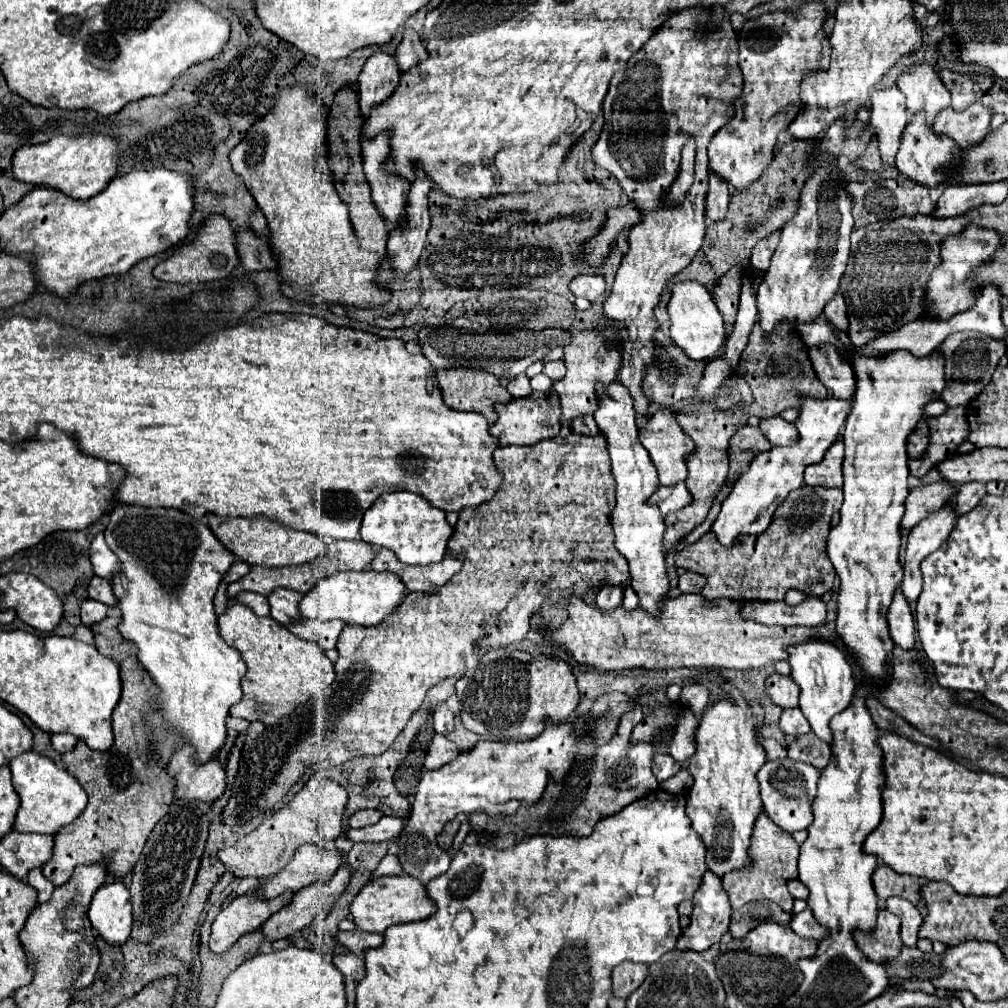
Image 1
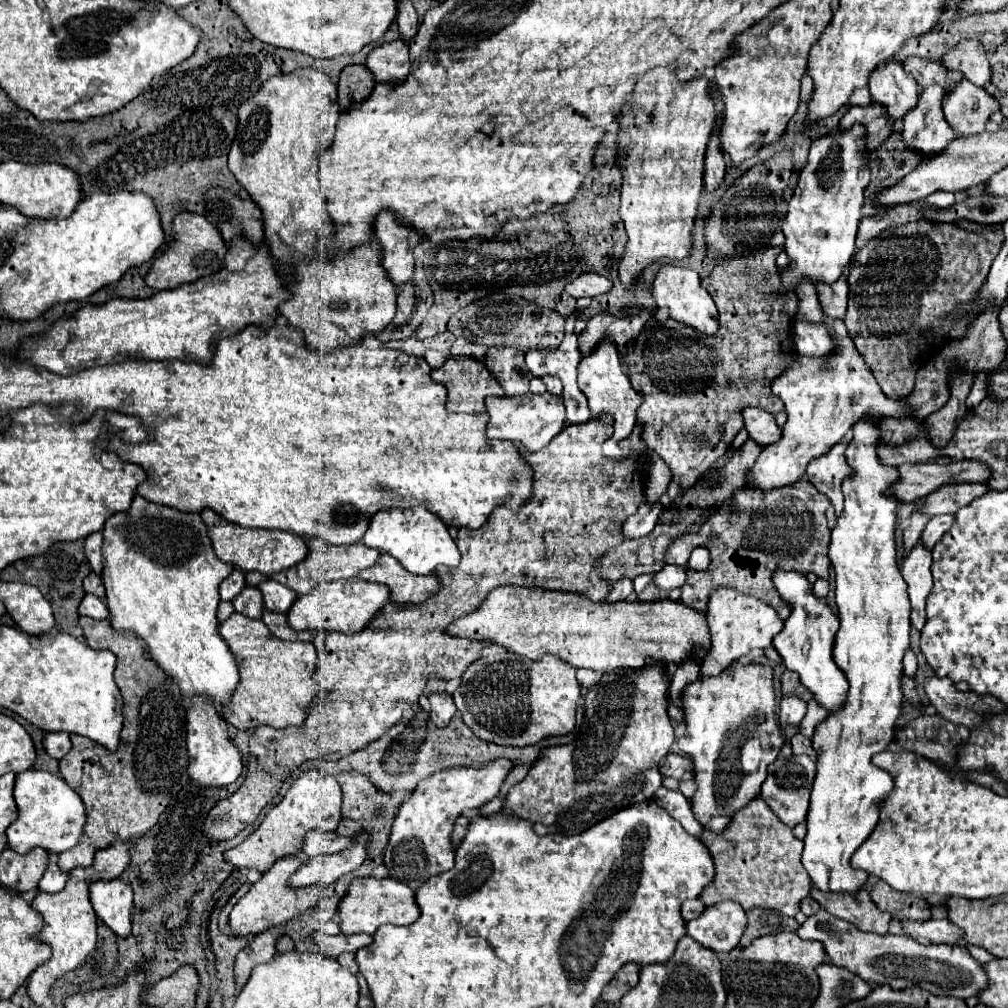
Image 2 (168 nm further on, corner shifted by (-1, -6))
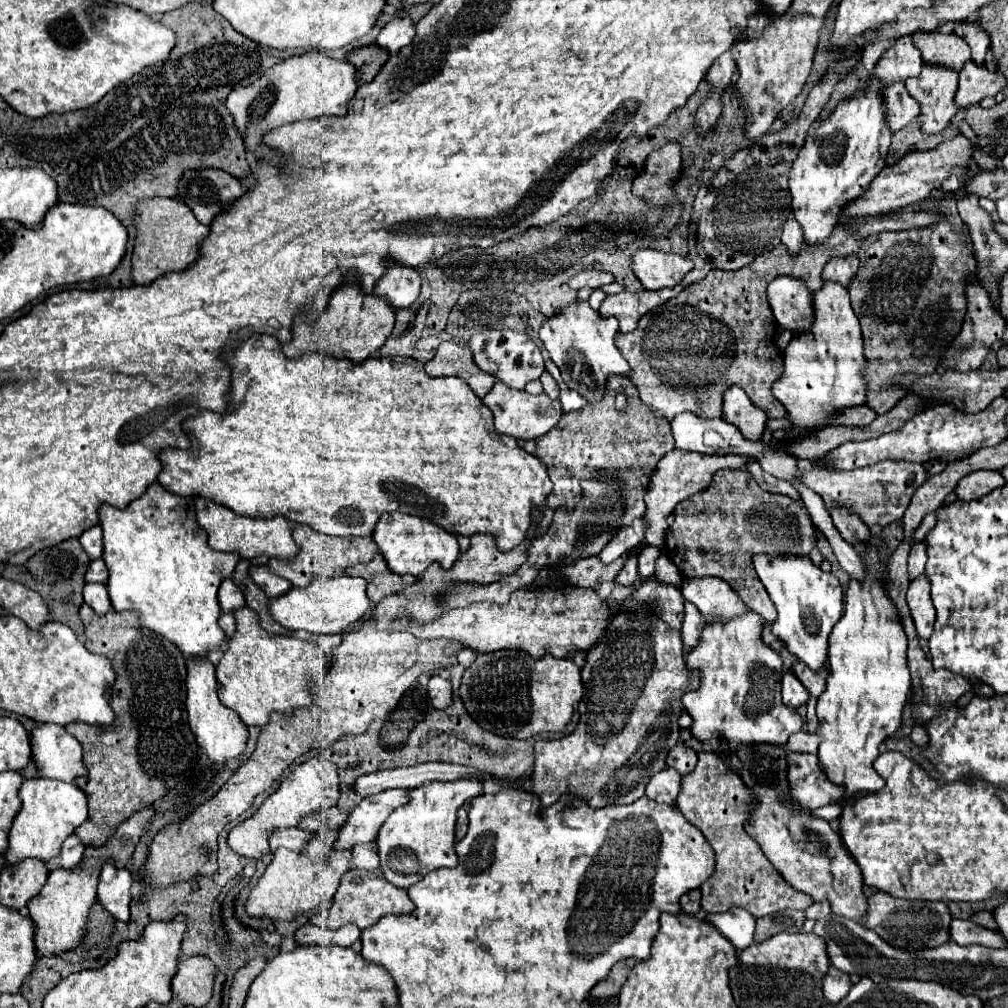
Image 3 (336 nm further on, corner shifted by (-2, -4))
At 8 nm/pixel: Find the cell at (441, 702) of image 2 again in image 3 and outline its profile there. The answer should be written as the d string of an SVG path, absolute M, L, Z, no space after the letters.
M431 676L429 690L427 692L429 692L429 698L431 698L433 708L437 708L437 710L445 710L453 702L451 682L445 680L445 678L441 678L441 676Z

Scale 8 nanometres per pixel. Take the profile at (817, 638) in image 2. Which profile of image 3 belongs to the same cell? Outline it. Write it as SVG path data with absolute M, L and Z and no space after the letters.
M753 556L759 580L767 588L779 616L773 622L773 634L785 648L811 670L827 666L827 636L843 614L843 590L833 574L825 574L807 556Z

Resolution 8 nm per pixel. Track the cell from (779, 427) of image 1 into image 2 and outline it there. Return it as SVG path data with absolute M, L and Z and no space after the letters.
M748 406L742 410L742 416L744 416L744 428L750 440L754 440L758 446L764 448L780 438L780 428L776 426L776 420L770 412Z

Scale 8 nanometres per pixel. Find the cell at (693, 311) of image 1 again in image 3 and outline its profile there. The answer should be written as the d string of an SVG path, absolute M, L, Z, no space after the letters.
M647 248L639 250L633 256L631 268L645 286L645 290L675 288L677 284L683 282L687 272L693 270L693 260Z

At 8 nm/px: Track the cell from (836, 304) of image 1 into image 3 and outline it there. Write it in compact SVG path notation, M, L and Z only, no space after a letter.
M855 254L845 258L833 258L823 268L823 282L837 282L843 288L849 288L857 270L859 270L859 258Z

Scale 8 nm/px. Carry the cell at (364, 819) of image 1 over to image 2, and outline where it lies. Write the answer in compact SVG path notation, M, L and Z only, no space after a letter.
M342 818L342 822L338 824L338 828L336 828L336 832L340 834L340 836L352 836L354 832L358 832L362 826L358 824L358 822L354 822L354 820L350 820L350 818Z

